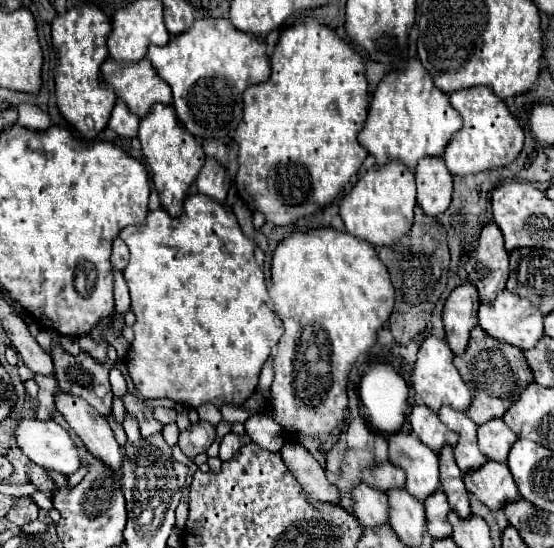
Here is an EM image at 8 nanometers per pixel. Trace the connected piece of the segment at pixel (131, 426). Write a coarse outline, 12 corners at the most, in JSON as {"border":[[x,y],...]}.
{"border":[[125,417],[123,429],[127,433],[127,441],[135,443],[141,439],[137,423]]}

